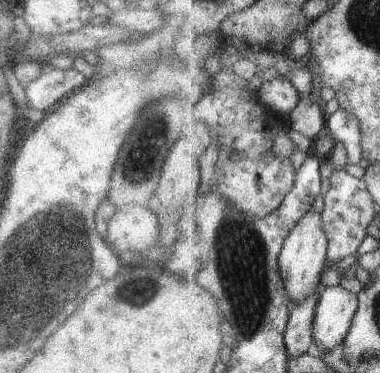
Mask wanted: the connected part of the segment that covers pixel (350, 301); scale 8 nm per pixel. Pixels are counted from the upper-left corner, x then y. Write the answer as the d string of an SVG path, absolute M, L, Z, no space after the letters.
M340 286L327 287L315 313L314 348L331 353L344 343L358 308L358 295Z

